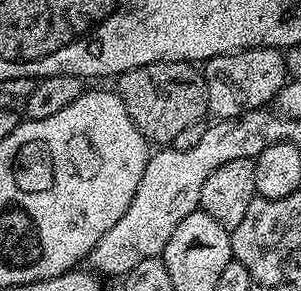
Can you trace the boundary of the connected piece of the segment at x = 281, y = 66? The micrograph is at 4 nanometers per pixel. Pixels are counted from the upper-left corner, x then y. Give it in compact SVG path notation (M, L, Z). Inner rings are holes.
M256 46L250 50L237 50L233 54L220 54L203 66L205 104L210 115L217 120L238 118L249 110L268 107L285 86L285 55L272 46Z

